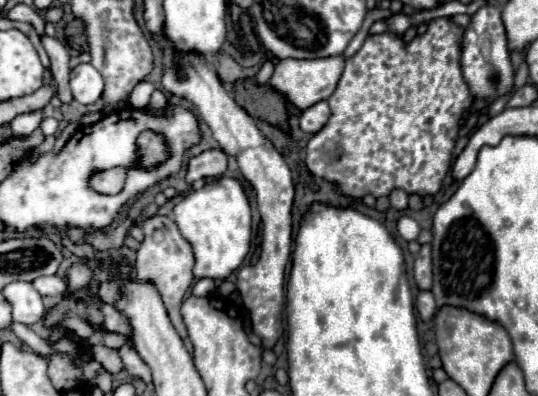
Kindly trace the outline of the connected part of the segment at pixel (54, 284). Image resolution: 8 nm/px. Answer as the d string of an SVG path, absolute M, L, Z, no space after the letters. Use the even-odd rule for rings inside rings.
M40 276L34 282L34 288L42 294L42 296L58 296L58 298L72 298L64 280L60 276Z

